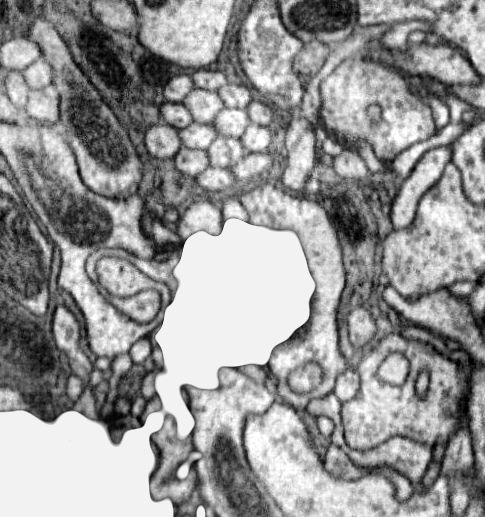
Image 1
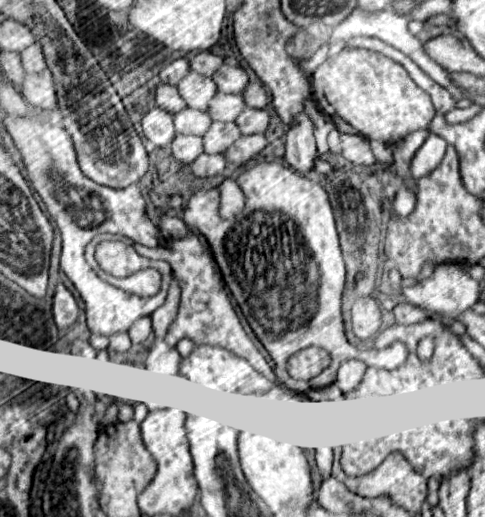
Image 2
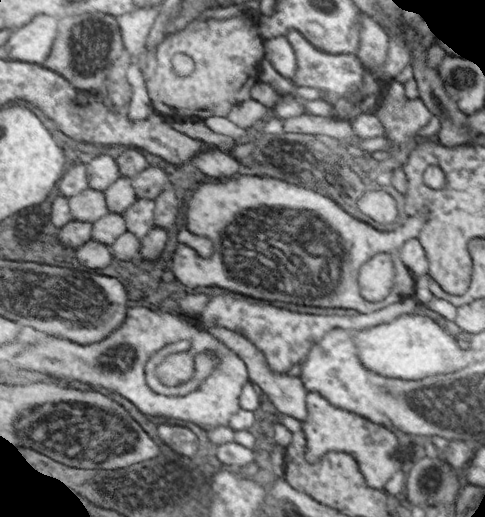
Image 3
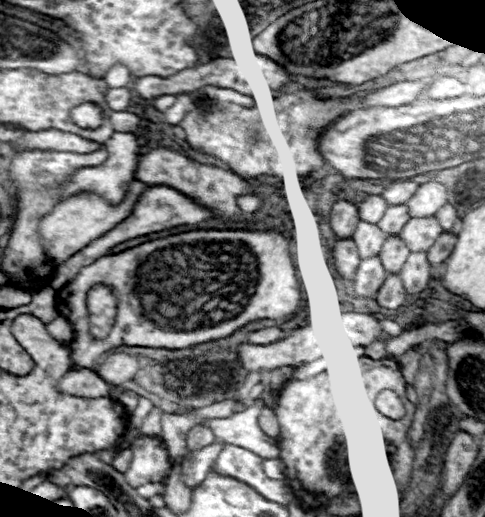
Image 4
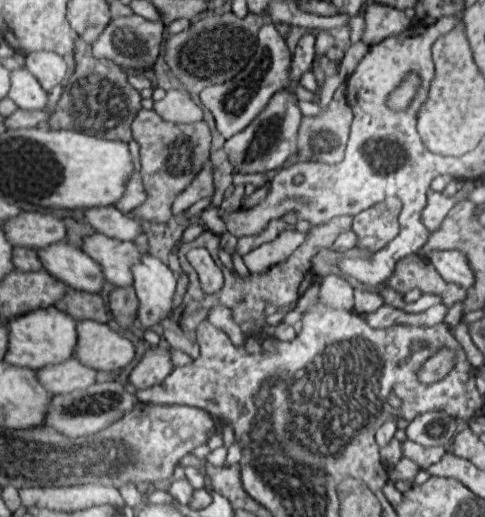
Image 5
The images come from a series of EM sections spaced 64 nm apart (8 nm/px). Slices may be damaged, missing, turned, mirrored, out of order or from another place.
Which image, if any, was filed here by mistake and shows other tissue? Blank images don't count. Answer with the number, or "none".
5

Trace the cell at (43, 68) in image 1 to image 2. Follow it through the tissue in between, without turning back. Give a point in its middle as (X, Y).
(32, 61)

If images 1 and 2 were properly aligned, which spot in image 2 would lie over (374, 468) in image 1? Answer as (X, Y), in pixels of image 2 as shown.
(372, 491)

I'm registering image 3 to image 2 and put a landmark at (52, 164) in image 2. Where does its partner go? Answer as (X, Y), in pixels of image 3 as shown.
(61, 360)

